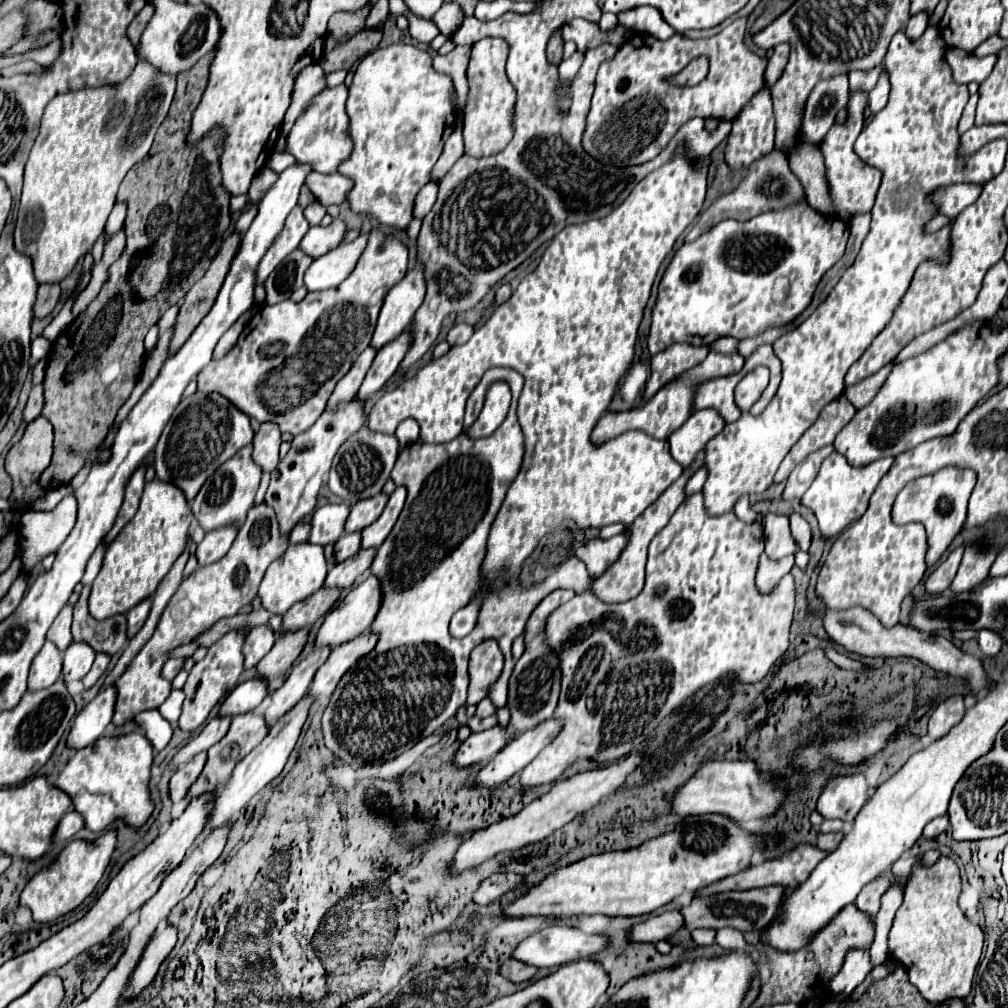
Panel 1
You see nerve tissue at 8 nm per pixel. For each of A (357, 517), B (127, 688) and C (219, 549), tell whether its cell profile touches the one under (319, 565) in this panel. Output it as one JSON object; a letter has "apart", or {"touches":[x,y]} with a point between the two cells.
{"A":"apart","B":{"touches":[268,567]},"C":"apart"}

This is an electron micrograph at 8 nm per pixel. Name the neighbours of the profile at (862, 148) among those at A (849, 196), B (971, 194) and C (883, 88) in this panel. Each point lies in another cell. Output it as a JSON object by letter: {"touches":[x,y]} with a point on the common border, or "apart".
{"A":{"touches":[868,164]},"B":{"touches":[946,187]},"C":{"touches":[889,91]}}

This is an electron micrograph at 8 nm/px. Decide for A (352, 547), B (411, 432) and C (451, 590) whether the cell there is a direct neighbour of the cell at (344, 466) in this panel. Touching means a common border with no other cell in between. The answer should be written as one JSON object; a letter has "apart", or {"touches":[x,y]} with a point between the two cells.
{"A":"apart","B":{"touches":[397,439]},"C":{"touches":[396,458]}}

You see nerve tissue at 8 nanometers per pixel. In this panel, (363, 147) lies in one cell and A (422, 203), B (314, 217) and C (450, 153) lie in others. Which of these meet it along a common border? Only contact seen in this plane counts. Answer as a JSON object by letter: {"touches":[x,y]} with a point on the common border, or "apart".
{"A":{"touches":[416,196]},"B":"apart","C":{"touches":[443,144]}}

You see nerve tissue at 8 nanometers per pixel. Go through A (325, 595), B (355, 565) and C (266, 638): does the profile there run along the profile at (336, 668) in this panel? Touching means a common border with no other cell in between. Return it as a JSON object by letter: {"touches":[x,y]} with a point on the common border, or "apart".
{"A":"apart","B":"apart","C":"apart"}

